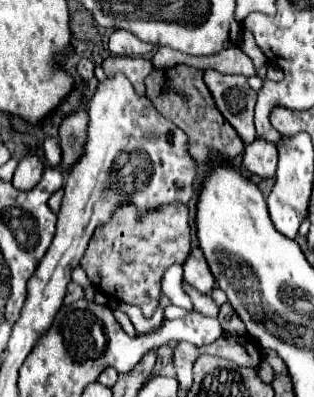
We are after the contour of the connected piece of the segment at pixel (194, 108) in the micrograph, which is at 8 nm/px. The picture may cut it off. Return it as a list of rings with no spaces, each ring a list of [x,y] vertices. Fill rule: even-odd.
[[[175,65],[169,69],[155,69],[147,77],[147,97],[153,105],[167,115],[175,125],[179,125],[189,137],[189,151],[197,163],[207,163],[211,151],[219,151],[225,159],[237,157],[245,145],[235,129],[225,121],[225,117],[215,107],[215,101],[203,83],[203,71],[189,65]]]

